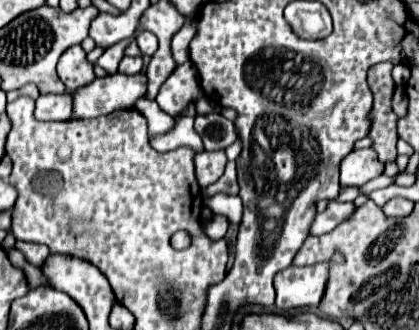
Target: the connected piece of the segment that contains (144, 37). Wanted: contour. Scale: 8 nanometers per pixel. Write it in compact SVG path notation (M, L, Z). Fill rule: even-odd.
M140 31L138 35L136 35L136 41L138 41L138 47L140 47L140 51L142 51L142 55L154 55L154 51L158 49L158 39L156 39L156 35L152 35L150 31Z

